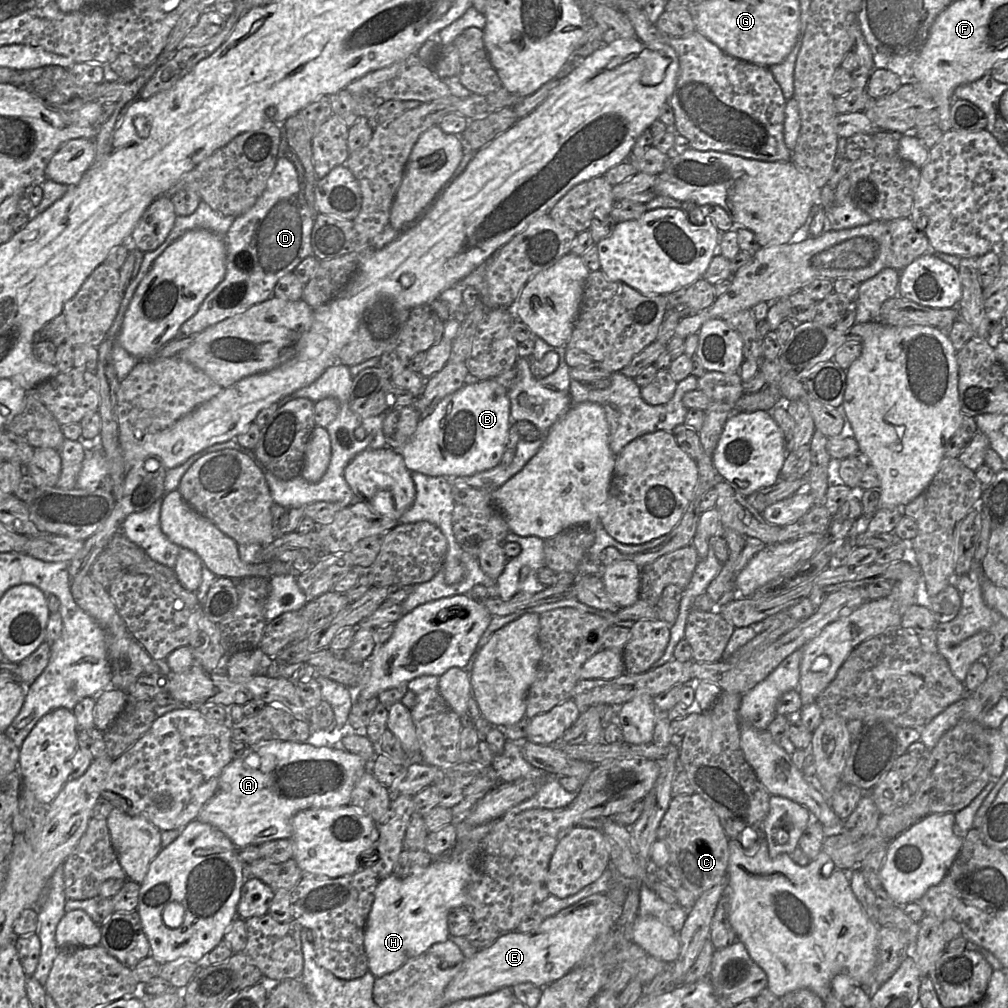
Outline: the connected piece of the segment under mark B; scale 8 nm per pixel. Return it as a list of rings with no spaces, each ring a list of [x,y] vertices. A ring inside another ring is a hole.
[[[495,379],[470,380],[462,388],[443,398],[433,412],[420,421],[409,441],[395,451],[402,455],[411,472],[428,476],[456,478],[489,470],[500,464],[506,450],[507,436],[512,424],[510,407],[508,389]]]

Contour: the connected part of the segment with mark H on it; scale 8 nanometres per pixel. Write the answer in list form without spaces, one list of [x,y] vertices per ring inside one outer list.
[[[478,848],[472,859],[469,855],[434,858],[427,867],[404,879],[391,874],[379,882],[364,935],[368,968],[375,977],[397,970],[433,944],[448,940],[448,914],[453,908],[466,907],[466,889],[476,866],[477,852]]]

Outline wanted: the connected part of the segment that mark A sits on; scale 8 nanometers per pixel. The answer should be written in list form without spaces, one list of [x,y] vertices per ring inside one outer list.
[[[263,742],[246,747],[240,758],[231,760],[220,776],[216,793],[196,820],[216,827],[240,848],[291,839],[291,820],[298,812],[350,804],[351,792],[366,770],[368,762],[363,757],[341,747]]]

